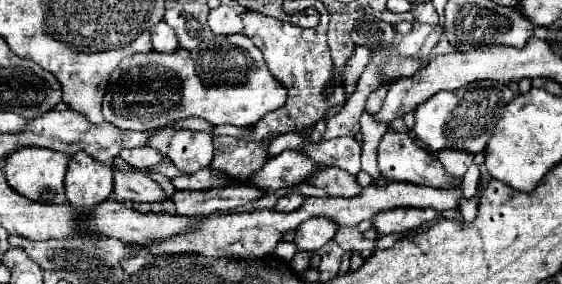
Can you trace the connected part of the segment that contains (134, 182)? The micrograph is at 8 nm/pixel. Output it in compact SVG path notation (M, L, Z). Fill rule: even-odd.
M115 170L115 200L131 200L131 202L163 202L167 194L163 188L145 176L145 172L135 170L131 174L123 174Z

